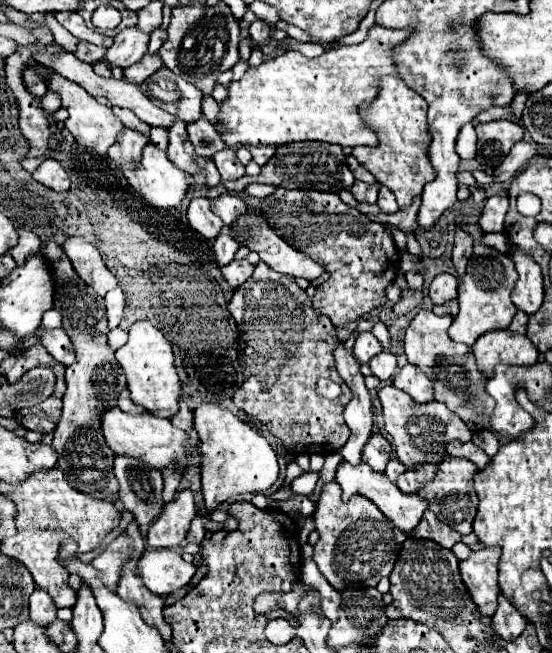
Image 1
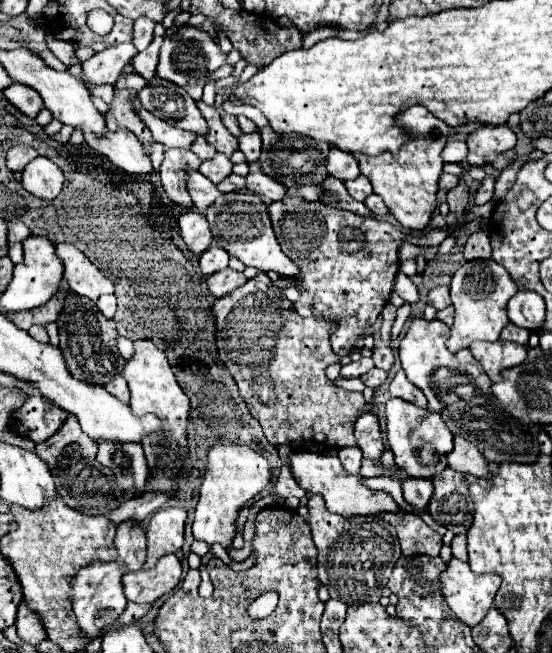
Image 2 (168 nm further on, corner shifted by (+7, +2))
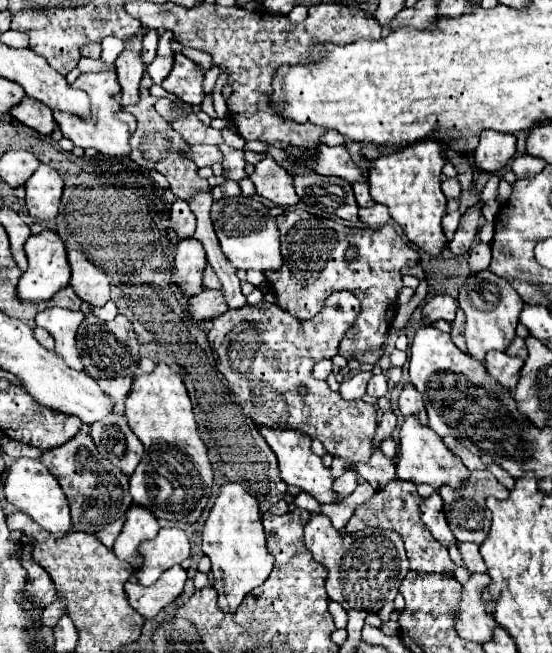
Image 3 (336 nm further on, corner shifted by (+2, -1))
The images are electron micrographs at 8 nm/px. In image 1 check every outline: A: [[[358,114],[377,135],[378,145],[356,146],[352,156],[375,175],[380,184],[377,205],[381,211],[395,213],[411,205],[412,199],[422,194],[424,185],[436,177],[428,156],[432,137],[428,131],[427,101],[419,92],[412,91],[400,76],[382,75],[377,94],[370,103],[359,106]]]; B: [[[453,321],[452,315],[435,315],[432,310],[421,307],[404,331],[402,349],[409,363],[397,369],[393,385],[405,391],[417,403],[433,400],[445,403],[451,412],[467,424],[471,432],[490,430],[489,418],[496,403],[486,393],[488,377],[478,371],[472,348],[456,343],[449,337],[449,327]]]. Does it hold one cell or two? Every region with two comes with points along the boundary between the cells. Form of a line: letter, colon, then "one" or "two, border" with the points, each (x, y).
A: two, border (380, 186), (385, 186), (394, 195), (396, 203), (400, 207)
B: two, border (409, 363), (417, 366), (431, 380), (434, 399)

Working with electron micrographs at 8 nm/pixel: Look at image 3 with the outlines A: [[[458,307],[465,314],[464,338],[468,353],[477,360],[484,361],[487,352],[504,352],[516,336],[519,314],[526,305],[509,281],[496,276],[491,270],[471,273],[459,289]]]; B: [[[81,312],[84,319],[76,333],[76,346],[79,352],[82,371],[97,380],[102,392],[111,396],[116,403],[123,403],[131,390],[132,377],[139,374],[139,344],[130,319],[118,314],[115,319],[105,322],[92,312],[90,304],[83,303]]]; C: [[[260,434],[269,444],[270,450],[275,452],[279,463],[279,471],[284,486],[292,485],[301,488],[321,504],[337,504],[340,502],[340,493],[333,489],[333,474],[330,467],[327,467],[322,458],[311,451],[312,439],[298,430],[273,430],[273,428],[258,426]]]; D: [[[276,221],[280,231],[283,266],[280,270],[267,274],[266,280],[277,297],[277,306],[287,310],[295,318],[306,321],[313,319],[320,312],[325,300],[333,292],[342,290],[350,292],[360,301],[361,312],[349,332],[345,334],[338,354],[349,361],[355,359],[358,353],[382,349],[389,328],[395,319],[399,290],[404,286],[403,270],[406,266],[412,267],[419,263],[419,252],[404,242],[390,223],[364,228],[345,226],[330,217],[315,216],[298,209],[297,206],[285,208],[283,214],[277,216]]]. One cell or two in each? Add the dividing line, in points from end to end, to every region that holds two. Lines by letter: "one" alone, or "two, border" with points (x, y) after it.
A: one
B: two, border (131, 377), (116, 376), (99, 378), (97, 380)
C: one
D: one

